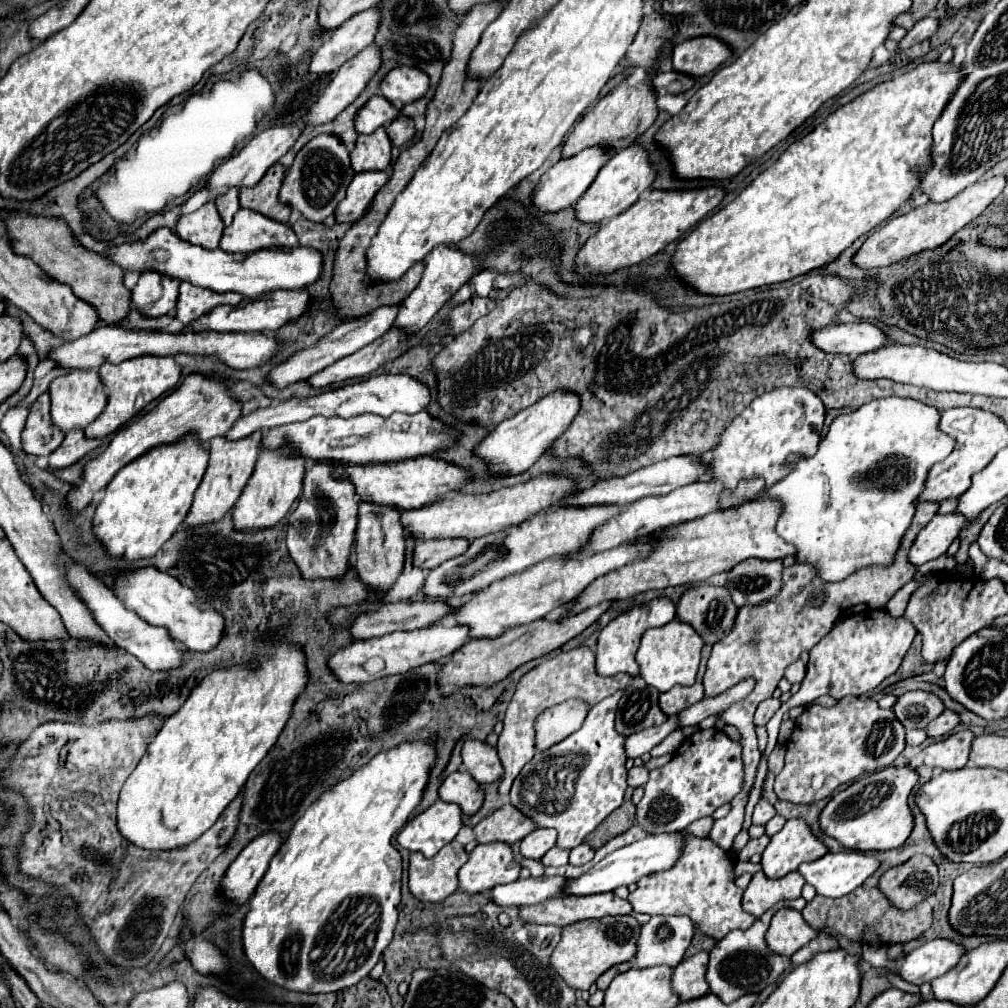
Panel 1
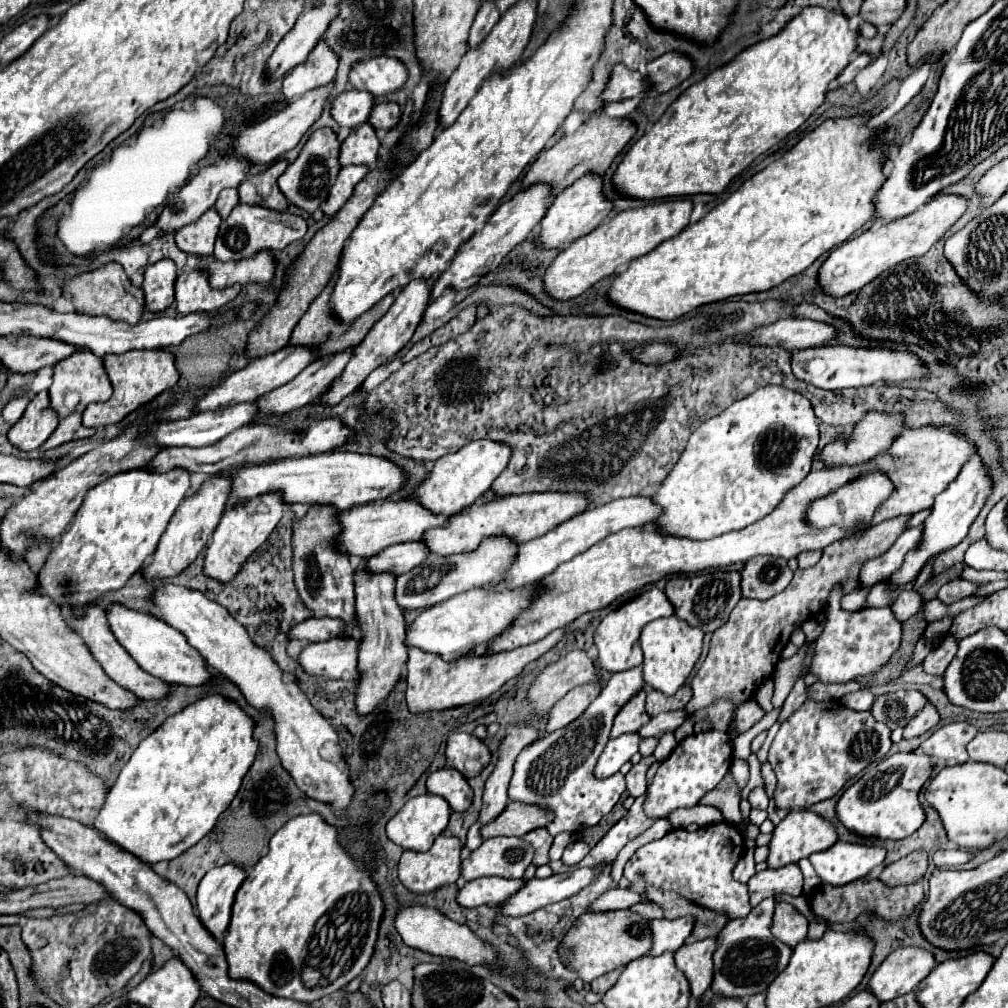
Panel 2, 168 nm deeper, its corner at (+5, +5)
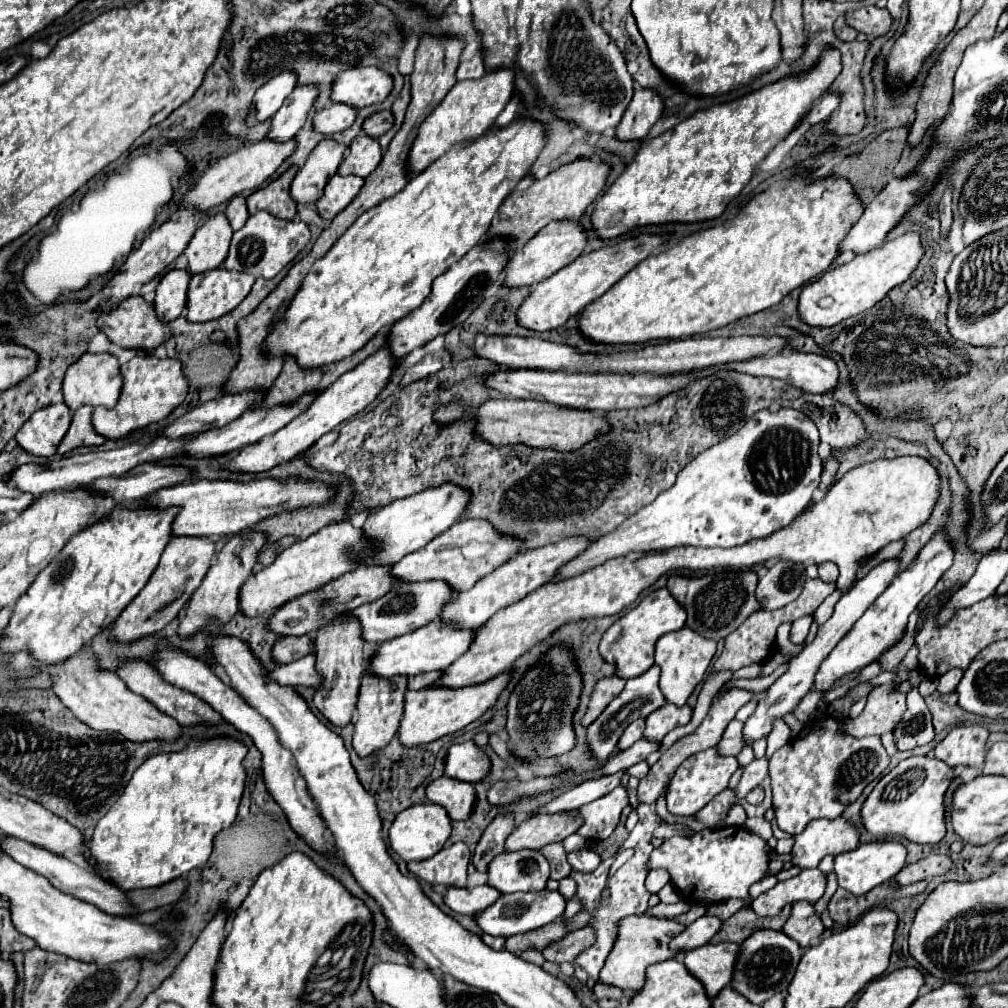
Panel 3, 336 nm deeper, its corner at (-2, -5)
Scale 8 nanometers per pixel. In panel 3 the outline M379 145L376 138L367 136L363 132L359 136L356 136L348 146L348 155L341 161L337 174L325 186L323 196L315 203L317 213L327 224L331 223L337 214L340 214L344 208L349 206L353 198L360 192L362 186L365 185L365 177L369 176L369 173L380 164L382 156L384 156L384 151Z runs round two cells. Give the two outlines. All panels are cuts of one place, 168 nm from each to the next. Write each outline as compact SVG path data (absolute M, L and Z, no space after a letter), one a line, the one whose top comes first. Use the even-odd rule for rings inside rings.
M361 133L348 146L349 152L341 161L337 174L341 176L355 175L361 178L380 164L384 151L376 138Z
M335 174L325 186L323 196L315 203L317 213L321 216L321 219L327 224L331 223L337 214L340 214L344 208L349 206L364 185L364 178L359 176Z

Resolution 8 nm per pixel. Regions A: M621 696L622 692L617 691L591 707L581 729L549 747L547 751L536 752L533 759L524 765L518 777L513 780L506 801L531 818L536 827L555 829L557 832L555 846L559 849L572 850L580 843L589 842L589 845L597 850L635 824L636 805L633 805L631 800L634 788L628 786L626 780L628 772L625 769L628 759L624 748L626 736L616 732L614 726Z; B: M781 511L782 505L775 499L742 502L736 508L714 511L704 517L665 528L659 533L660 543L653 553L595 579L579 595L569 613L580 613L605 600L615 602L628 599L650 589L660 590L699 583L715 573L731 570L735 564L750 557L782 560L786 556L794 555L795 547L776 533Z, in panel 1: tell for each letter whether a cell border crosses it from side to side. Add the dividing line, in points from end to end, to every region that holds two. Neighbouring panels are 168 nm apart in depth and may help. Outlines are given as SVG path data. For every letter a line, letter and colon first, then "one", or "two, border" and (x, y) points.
A: two, border (628, 786), (623, 793), (622, 803), (584, 841)
B: one

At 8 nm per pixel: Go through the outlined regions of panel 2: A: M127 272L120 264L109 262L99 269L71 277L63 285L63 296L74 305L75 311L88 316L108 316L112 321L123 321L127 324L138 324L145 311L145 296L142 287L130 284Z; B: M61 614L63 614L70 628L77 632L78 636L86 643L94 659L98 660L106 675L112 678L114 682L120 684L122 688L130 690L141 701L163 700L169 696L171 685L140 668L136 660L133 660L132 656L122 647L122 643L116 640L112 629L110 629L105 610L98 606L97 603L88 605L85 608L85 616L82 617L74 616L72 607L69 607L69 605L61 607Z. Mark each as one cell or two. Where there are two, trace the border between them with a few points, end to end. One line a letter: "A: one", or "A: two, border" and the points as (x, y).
A: one
B: one

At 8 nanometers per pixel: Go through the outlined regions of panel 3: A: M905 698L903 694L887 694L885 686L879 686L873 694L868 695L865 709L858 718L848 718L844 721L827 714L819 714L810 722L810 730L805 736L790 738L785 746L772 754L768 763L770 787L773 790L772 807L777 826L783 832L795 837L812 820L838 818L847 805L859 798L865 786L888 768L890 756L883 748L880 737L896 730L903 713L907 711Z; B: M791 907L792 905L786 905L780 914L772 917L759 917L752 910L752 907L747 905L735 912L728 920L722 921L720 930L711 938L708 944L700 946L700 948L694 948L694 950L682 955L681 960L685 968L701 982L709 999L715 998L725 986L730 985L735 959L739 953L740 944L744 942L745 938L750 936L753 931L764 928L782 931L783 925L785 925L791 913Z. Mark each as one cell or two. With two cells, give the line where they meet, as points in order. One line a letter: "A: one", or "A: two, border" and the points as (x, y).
A: two, border (844, 721), (842, 727), (856, 737), (873, 734), (879, 737)
B: two, border (708, 943), (721, 943), (724, 941), (739, 945)

